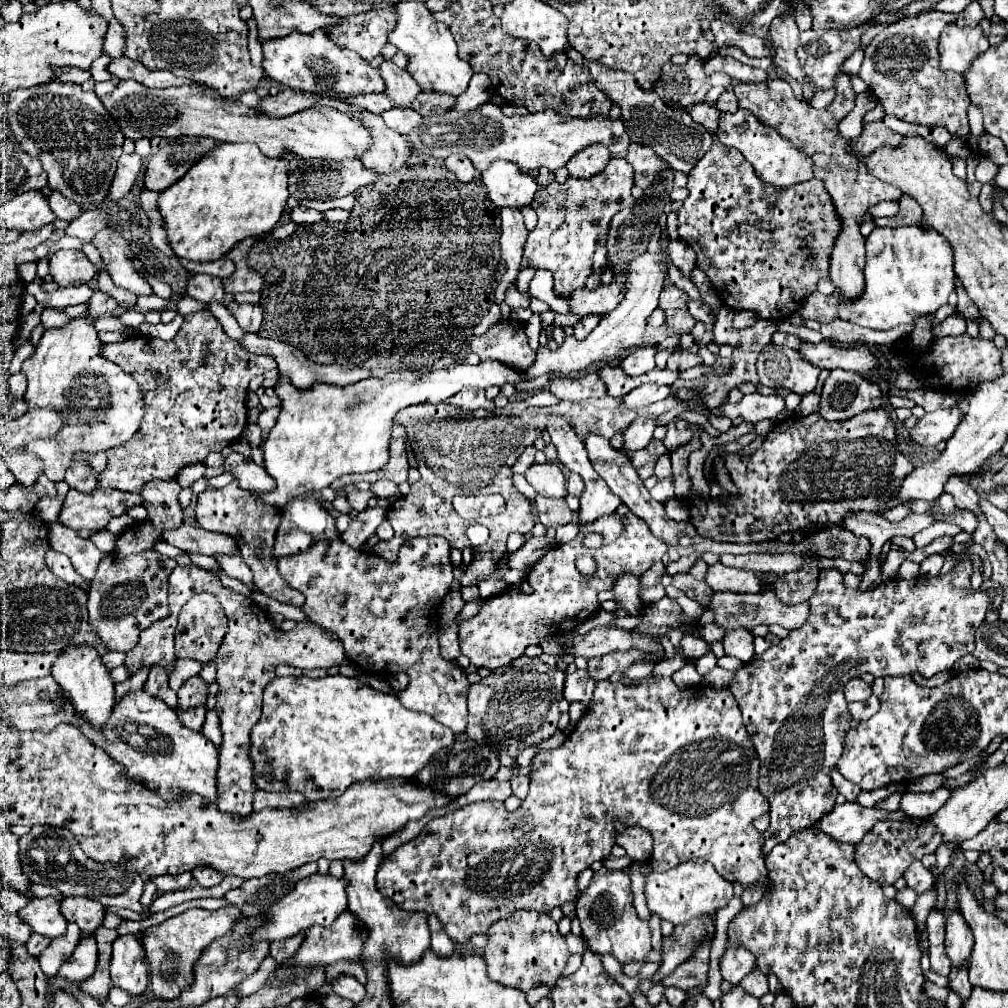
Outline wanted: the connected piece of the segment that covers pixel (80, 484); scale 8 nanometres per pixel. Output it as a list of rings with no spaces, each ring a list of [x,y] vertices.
[[[72,462],[70,468],[66,470],[64,482],[70,488],[76,488],[76,490],[82,490],[82,492],[90,492],[98,486],[96,472],[92,468],[88,468],[84,462]]]

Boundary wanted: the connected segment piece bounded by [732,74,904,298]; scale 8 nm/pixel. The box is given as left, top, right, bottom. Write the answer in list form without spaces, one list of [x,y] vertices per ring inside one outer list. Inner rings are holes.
[[[836,74],[834,78],[834,90],[836,96],[834,100],[822,108],[814,110],[806,106],[804,102],[798,102],[792,94],[792,88],[778,78],[770,78],[758,84],[752,82],[740,82],[732,86],[738,106],[742,110],[748,110],[754,114],[762,124],[776,128],[784,138],[794,142],[800,150],[810,154],[814,158],[814,174],[826,184],[826,190],[834,202],[838,220],[840,220],[840,234],[836,238],[836,244],[830,254],[830,280],[838,288],[838,294],[844,298],[858,298],[864,290],[864,264],[866,264],[866,248],[864,248],[864,236],[860,234],[860,222],[862,216],[868,212],[870,206],[883,201],[900,202],[904,192],[894,186],[886,184],[872,174],[866,172],[866,166],[860,162],[860,158],[870,156],[878,146],[897,147],[902,144],[902,134],[886,128],[884,122],[864,122],[862,124],[862,134],[856,140],[846,140],[838,132],[838,122],[852,112],[854,108],[854,98],[856,92],[850,86],[850,76],[846,74]]]

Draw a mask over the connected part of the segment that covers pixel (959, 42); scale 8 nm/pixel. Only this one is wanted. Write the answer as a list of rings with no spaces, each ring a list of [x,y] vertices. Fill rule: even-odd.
[[[956,24],[946,26],[940,36],[940,66],[942,70],[954,70],[964,74],[970,62],[988,50],[988,38],[980,26],[976,28],[960,28]]]

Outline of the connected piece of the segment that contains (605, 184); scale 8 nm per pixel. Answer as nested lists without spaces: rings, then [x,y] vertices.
[[[618,156],[612,158],[602,172],[588,180],[568,178],[564,184],[552,182],[546,188],[538,188],[532,204],[538,214],[538,224],[524,244],[522,270],[550,270],[554,274],[554,290],[562,298],[570,298],[574,290],[584,288],[586,278],[592,272],[592,256],[598,238],[608,232],[608,222],[618,210],[634,204],[630,194],[632,186],[634,170],[630,170],[626,160]]]

